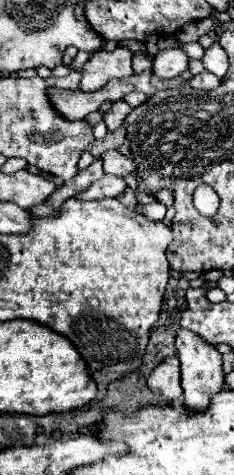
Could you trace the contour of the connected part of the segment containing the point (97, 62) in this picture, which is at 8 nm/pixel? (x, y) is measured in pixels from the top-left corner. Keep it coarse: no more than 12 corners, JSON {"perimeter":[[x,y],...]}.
{"perimeter":[[126,46],[92,52],[78,72],[80,88],[92,92],[110,78],[132,76]]}

